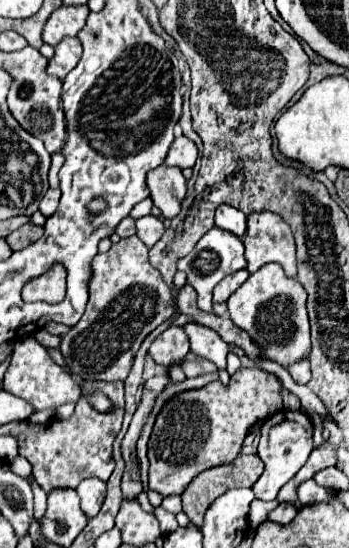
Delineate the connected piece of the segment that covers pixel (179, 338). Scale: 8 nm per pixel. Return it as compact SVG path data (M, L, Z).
M183 327L165 329L149 347L149 355L157 365L169 367L189 353L189 341Z

